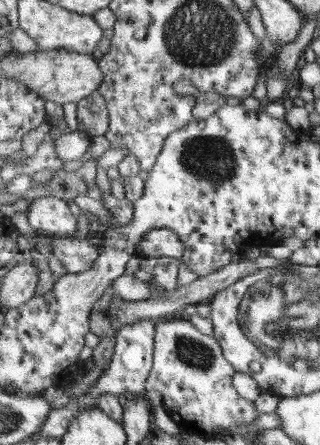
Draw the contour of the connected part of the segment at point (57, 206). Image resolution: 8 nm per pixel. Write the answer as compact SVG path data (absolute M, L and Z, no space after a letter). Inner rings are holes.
M40 197L29 205L27 213L29 225L39 233L68 237L78 234L77 218L70 211L65 200L56 197Z

